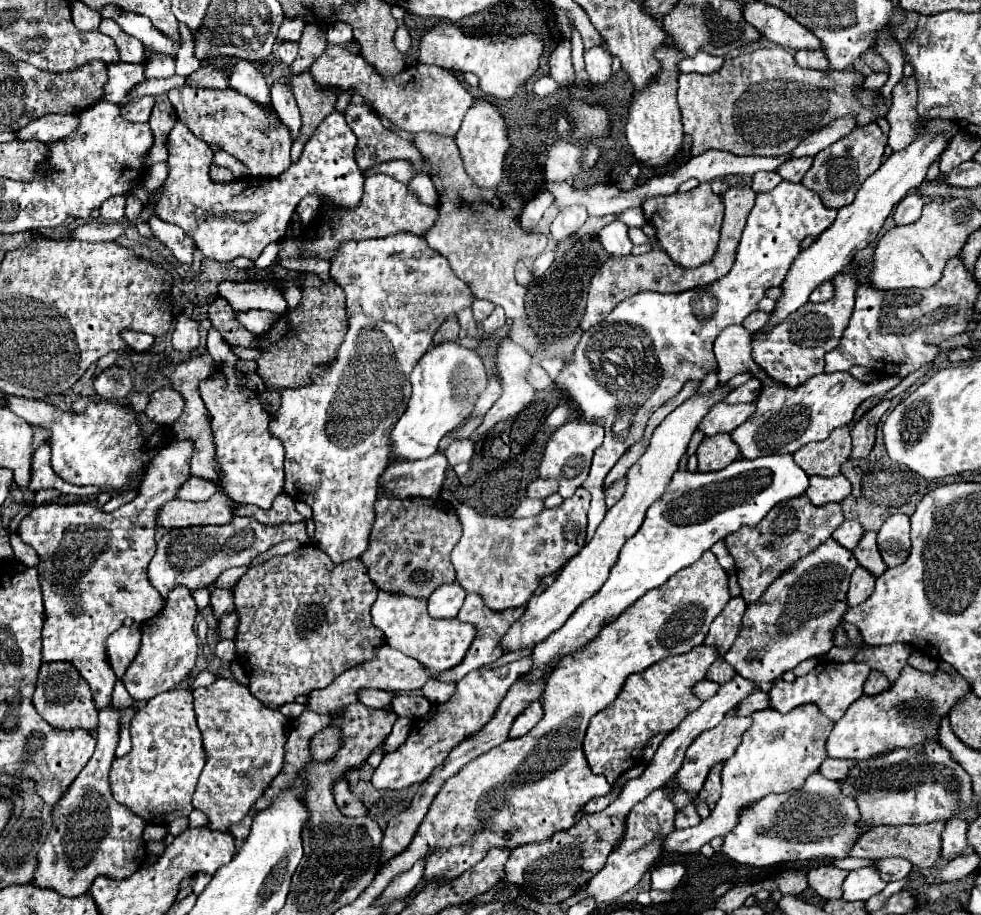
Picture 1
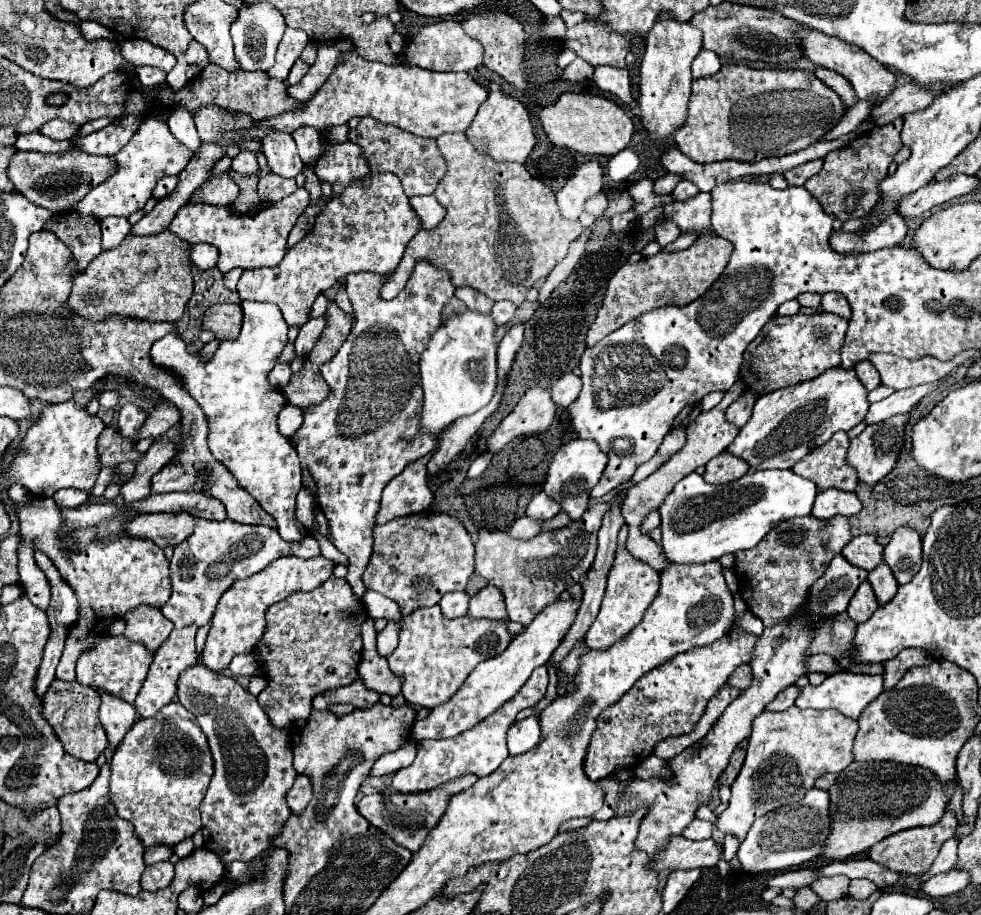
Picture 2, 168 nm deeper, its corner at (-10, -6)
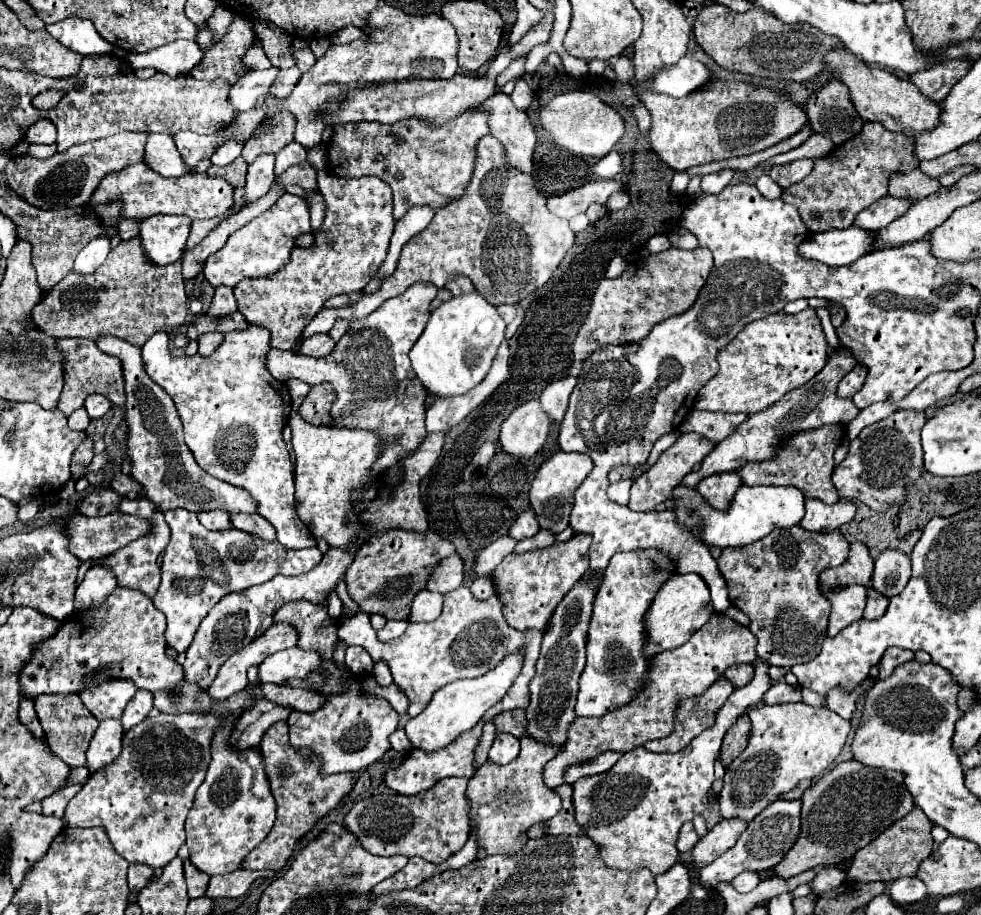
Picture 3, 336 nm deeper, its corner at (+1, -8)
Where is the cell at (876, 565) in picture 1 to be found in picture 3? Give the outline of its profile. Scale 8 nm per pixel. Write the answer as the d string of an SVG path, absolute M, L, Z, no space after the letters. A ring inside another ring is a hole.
M868 588L868 602L864 608L864 620L876 620L882 618L888 608L888 600L882 594L876 594L872 588Z

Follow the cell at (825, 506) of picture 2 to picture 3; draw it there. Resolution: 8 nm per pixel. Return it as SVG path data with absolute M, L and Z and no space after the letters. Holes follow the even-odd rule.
M806 500L806 516L800 520L800 526L810 532L832 532L842 524L848 524L856 514L854 502L836 502L832 506L820 500Z

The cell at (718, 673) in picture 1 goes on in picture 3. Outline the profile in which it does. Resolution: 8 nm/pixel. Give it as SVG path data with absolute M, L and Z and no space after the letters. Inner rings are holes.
M736 664L736 666L730 666L724 676L736 686L736 688L742 688L746 686L752 676L754 676L754 664Z

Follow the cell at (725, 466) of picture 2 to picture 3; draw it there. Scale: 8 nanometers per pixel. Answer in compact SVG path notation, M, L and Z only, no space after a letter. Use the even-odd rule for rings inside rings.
M734 472L728 474L714 474L712 478L704 478L698 486L698 494L714 508L714 510L728 510L736 490L740 488L740 478Z

